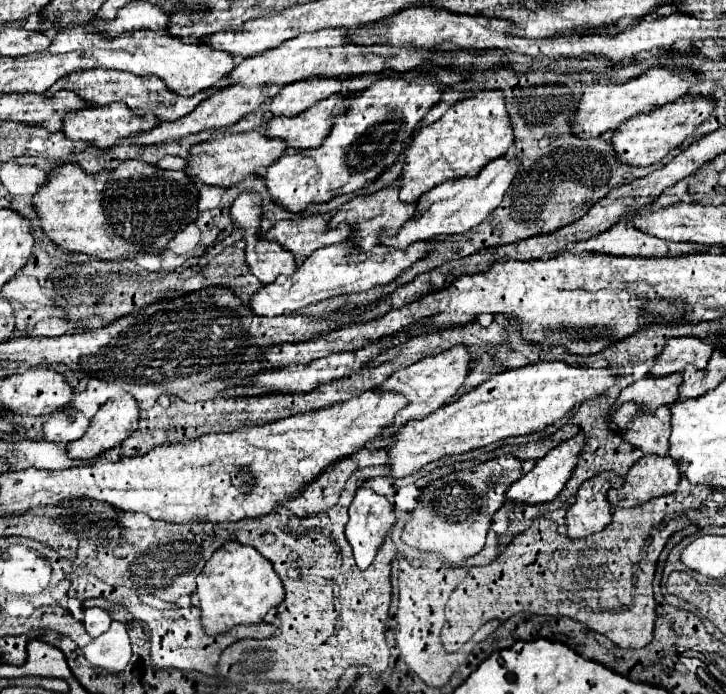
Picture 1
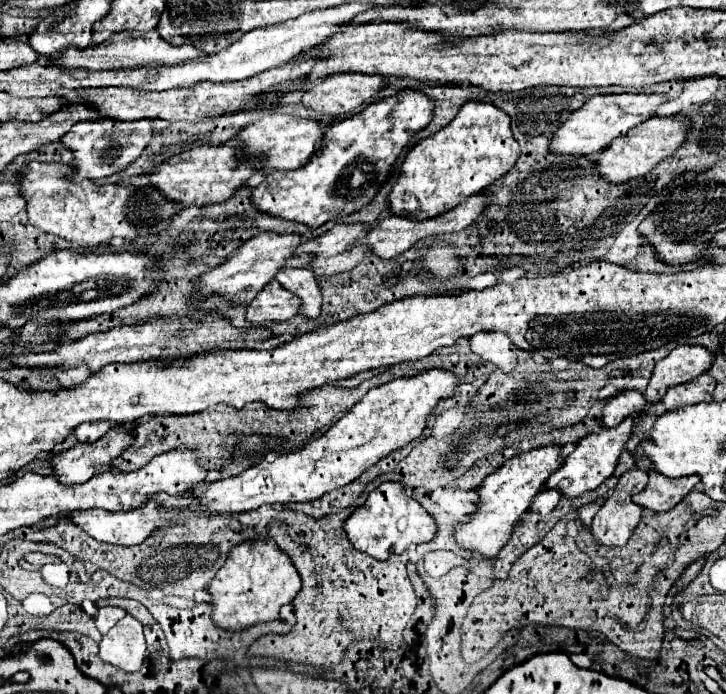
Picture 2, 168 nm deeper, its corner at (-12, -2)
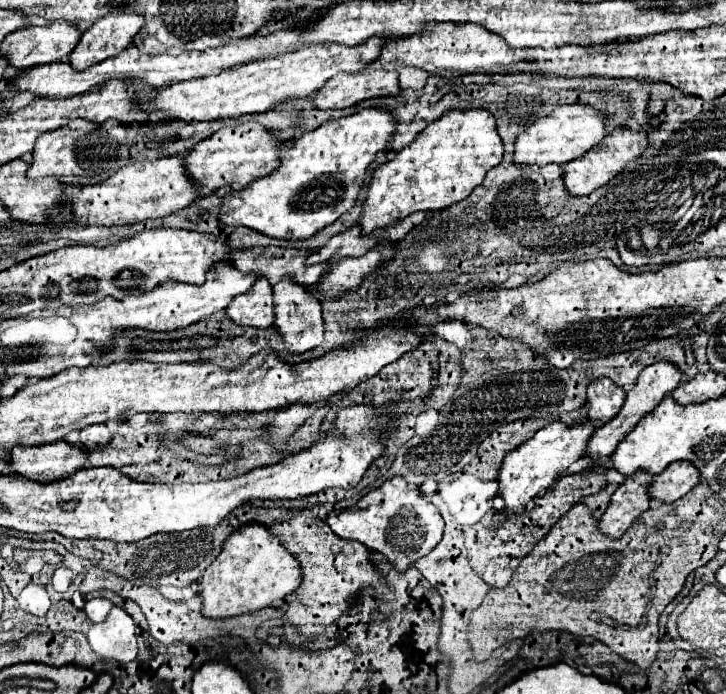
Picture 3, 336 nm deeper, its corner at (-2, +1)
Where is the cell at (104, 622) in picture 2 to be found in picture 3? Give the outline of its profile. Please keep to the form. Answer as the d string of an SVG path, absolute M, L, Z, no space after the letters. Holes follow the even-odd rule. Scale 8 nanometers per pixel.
M94 598L94 600L88 600L86 602L86 606L84 606L84 612L86 612L86 616L94 622L94 624L98 624L98 622L104 622L106 620L106 616L108 616L108 612L112 610L112 602L110 600L106 600L106 598Z

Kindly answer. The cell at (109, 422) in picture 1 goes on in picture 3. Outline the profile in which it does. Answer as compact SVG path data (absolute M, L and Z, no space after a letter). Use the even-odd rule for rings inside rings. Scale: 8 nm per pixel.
M64 440L46 446L18 446L10 452L12 470L34 482L54 482L72 476L88 462L88 450Z

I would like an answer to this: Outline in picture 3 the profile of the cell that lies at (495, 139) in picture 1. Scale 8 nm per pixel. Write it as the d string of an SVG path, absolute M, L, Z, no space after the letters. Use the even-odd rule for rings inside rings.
M448 110L442 118L428 124L412 144L404 146L394 160L374 170L360 216L362 234L396 224L414 212L444 210L464 200L482 184L488 170L500 164L502 152L504 144L496 132L496 118L490 110Z

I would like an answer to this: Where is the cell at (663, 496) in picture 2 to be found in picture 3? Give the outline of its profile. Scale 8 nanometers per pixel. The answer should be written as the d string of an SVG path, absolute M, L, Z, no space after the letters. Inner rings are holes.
M680 460L678 464L670 464L664 472L652 478L648 486L648 496L664 504L670 504L682 498L686 492L690 492L698 482L700 480L696 468L690 462Z

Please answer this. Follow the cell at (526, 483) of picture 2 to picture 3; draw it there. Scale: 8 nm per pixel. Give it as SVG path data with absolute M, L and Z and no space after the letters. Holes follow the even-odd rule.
M552 422L546 428L542 428L538 434L534 434L526 444L516 448L514 452L506 454L502 460L500 472L498 472L498 486L500 486L500 498L504 500L504 516L510 514L522 514L526 502L530 502L540 490L548 490L558 474L562 474L572 462L576 462L584 450L586 442L592 434L594 426L588 424L576 424L576 426L566 426L562 422Z

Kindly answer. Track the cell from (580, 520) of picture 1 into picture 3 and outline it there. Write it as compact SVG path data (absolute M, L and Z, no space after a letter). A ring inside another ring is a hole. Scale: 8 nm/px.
M636 472L632 476L626 476L626 482L622 482L612 494L606 512L598 520L598 530L604 536L618 540L630 528L630 524L648 510L650 496L646 488L650 480L652 476L648 472Z

